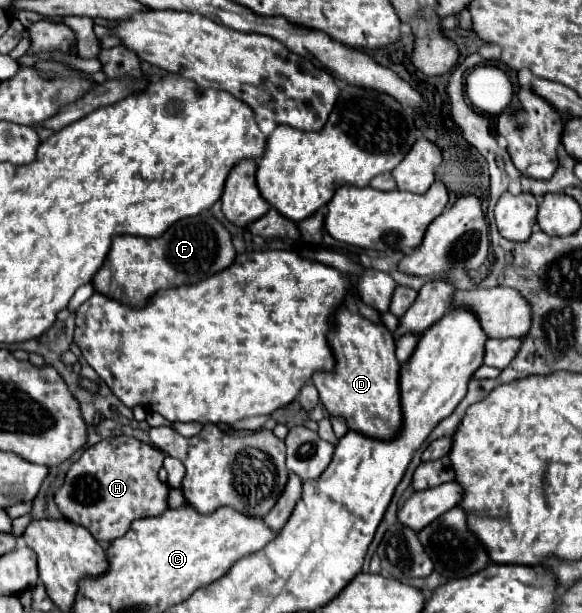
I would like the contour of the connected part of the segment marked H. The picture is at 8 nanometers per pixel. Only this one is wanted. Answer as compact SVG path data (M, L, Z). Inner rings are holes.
M126 435L106 437L86 447L70 467L62 489L56 491L56 505L68 521L86 527L98 541L114 541L130 529L132 521L168 509L170 485L158 479L162 461L164 453L148 443Z

